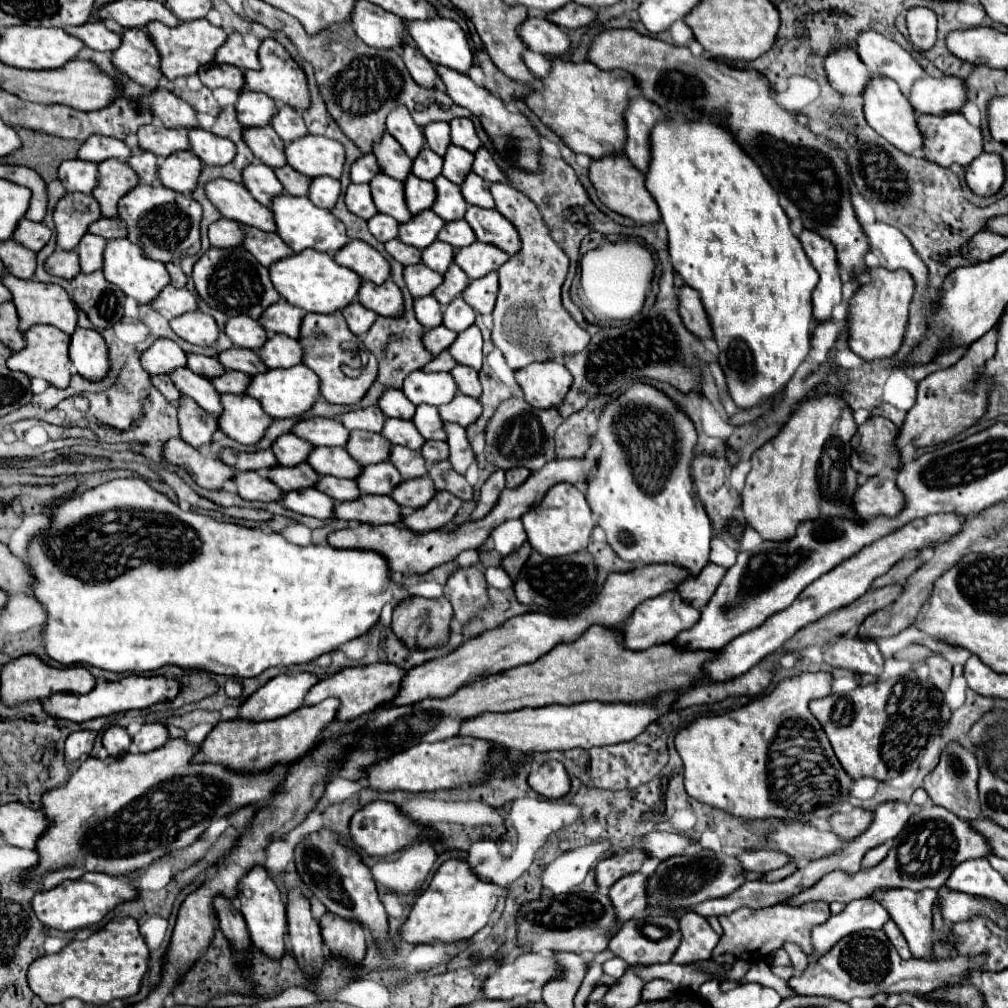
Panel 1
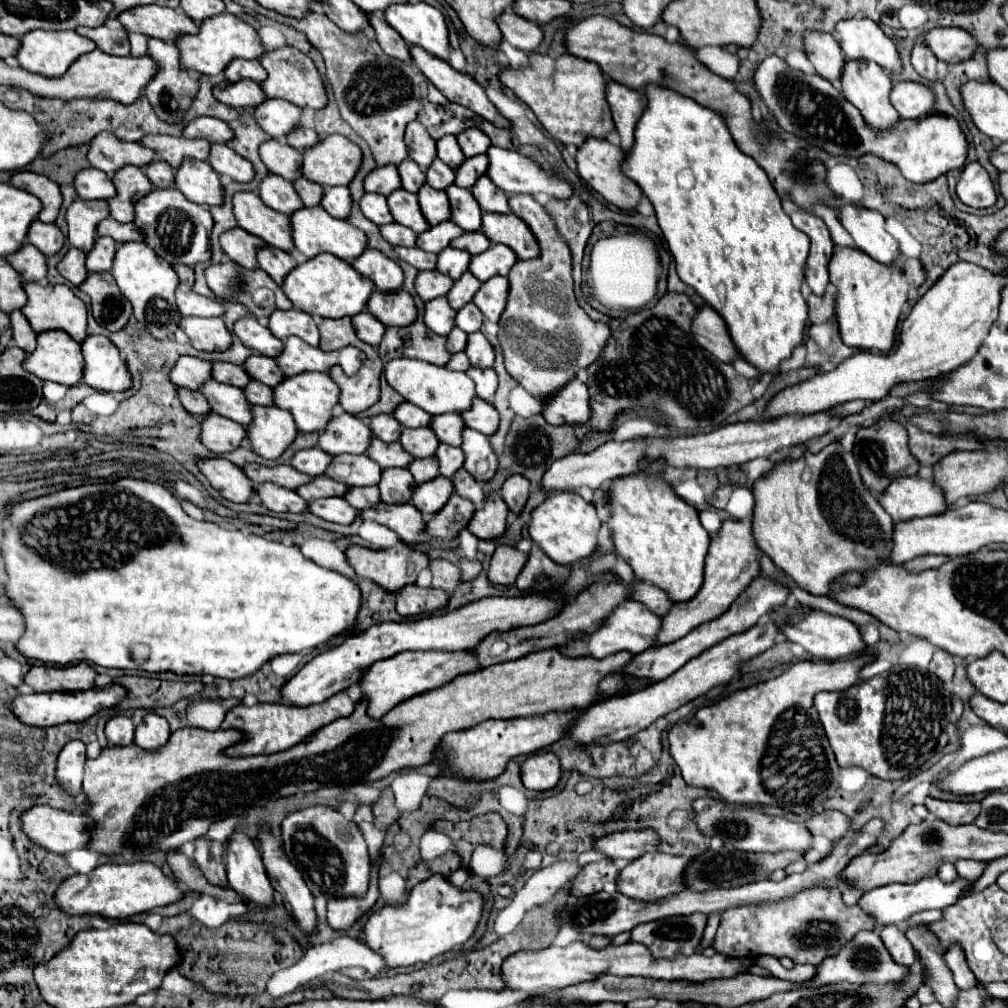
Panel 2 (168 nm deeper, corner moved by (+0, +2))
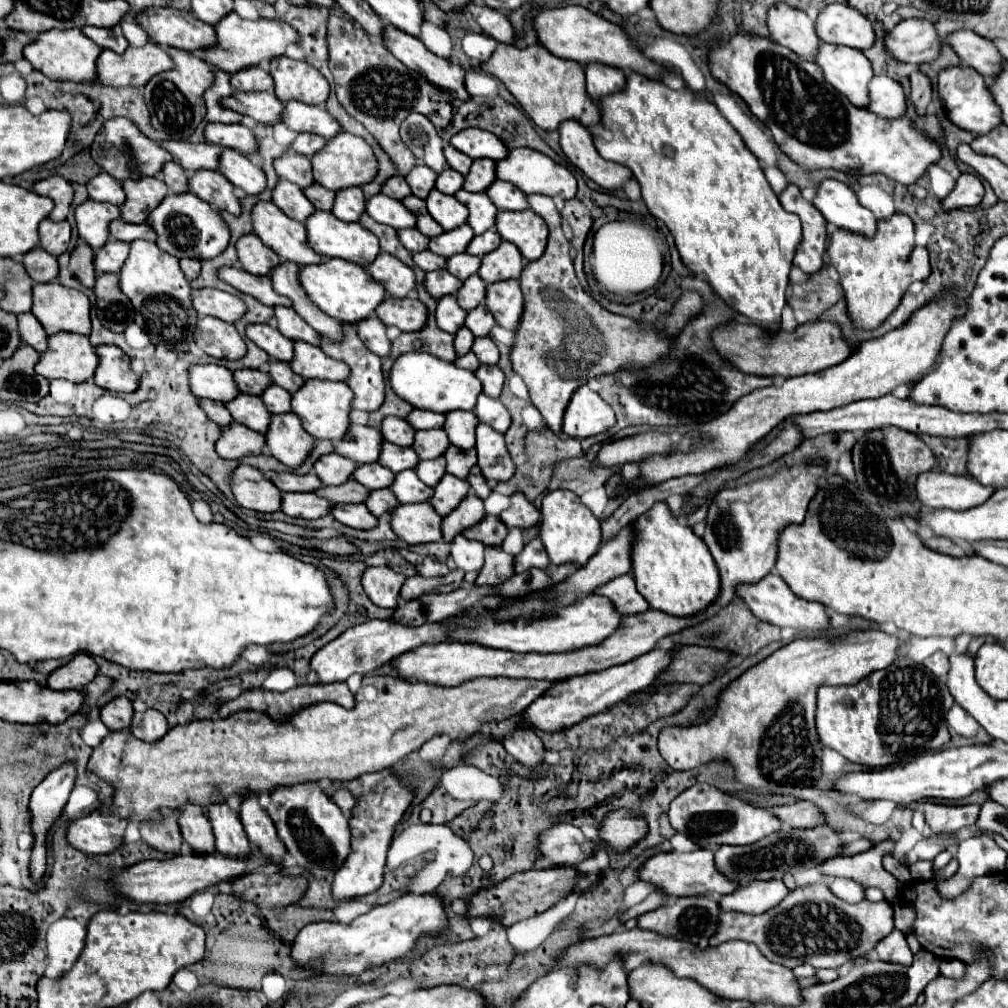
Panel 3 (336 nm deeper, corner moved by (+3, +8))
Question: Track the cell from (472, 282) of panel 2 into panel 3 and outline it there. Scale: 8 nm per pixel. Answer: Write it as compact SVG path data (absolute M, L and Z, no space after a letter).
M479 275L469 277L463 287L457 293L457 301L465 311L475 309L479 303L485 301L485 293L487 293L487 283L483 283L483 279Z

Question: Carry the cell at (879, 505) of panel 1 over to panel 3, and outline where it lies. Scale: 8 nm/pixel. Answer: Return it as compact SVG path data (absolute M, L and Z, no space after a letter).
M927 471L917 477L917 497L925 507L965 511L985 503L995 493L965 475L949 475L945 471Z

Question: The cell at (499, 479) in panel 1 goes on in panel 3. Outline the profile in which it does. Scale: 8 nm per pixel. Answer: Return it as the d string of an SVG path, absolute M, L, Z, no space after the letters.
M487 515L481 523L463 531L463 537L479 541L487 547L499 547L503 543L503 539L507 537L507 527L503 527L503 523L497 517Z

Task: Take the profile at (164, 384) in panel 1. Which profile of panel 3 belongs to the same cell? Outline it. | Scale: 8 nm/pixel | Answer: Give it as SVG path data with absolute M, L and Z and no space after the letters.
M199 399L203 411L207 413L207 417L211 417L219 427L225 427L225 425L231 425L231 413L227 411L227 407L223 403L217 403L217 401L211 401L211 399Z

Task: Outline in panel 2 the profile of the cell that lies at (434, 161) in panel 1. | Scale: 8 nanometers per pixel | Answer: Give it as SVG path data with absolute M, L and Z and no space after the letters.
M434 159L430 169L426 169L426 181L434 187L434 189L446 189L448 185L454 183L454 169L450 169L446 163L442 163L440 159Z

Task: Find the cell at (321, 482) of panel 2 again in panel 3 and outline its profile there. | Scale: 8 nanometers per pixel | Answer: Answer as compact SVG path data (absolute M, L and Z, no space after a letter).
M349 479L347 483L337 485L337 487L321 487L317 495L333 501L335 505L351 505L351 503L365 503L369 489L357 483L355 479Z

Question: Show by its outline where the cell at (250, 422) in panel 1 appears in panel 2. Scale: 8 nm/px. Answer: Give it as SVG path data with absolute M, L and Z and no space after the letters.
M252 405L252 423L246 425L246 439L252 451L264 459L276 459L294 441L298 429L288 411L274 405Z

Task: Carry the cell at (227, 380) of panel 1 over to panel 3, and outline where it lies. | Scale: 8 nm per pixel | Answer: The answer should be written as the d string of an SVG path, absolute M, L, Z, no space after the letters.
M271 385L269 389L265 389L265 393L261 397L273 415L281 415L281 413L291 411L291 393L279 385Z

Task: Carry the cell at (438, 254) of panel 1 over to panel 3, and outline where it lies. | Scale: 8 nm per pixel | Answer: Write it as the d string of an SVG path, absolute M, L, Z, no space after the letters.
M459 253L459 255L453 255L447 259L447 271L461 281L475 275L479 271L479 265L481 265L481 259L473 257L469 253Z

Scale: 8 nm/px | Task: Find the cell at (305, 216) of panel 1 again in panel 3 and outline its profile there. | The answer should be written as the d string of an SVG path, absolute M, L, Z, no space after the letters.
M315 211L307 223L307 239L309 239L309 245L315 253L319 255L325 255L325 257L339 257L339 259L345 259L345 261L351 261L351 263L357 263L357 265L369 265L373 263L373 259L381 253L381 247L379 247L379 239L367 231L365 227L361 227L359 223L345 223L345 221L339 221L333 213L327 213L327 211Z

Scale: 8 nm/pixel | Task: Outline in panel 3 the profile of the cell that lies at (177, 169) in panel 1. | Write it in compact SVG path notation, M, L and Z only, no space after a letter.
M197 171L189 177L189 191L207 201L215 209L241 215L241 203L233 193L233 185L219 171Z

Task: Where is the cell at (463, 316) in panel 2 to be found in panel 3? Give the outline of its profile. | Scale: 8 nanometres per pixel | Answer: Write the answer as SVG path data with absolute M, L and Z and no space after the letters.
M479 305L477 309L469 311L467 321L465 321L465 327L471 329L471 333L475 337L487 337L495 325L497 325L497 321L493 319L493 315L487 311L485 305Z

